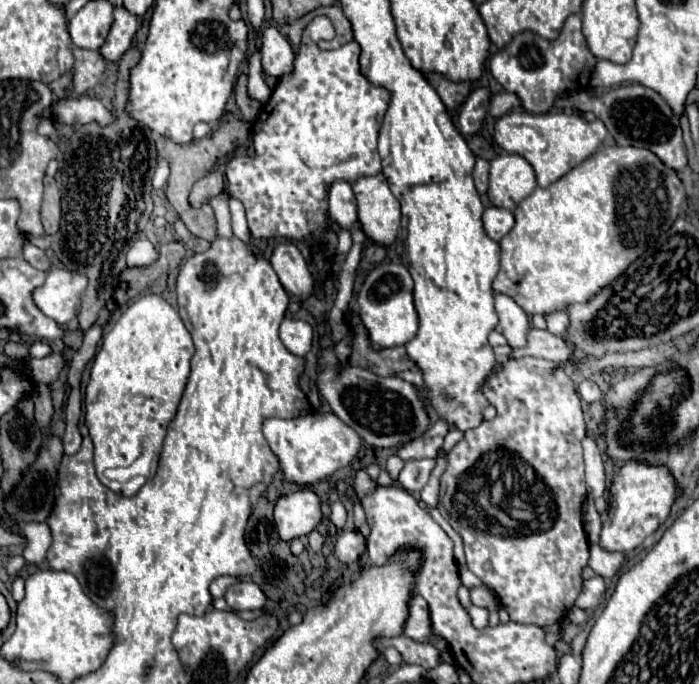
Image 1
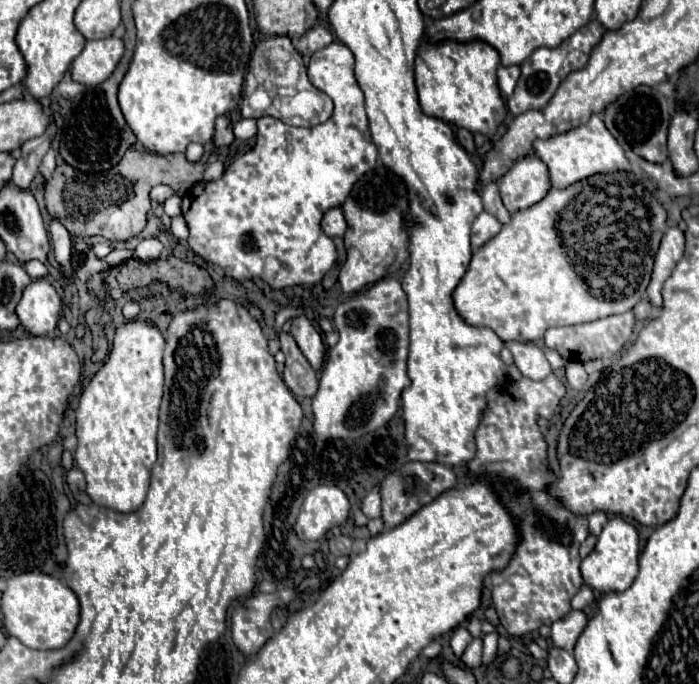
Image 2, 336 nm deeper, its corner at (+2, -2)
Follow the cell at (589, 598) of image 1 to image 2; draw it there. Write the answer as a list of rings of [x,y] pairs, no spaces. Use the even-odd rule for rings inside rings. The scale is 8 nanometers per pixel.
[[[580,610],[568,612],[562,620],[552,624],[552,636],[550,636],[552,644],[556,648],[572,652],[578,636],[584,630],[584,626],[586,626],[586,614],[584,612],[580,612]]]

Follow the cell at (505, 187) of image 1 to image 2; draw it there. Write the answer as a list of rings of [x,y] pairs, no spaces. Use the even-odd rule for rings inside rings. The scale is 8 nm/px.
[[[538,156],[520,158],[500,178],[498,188],[502,202],[510,212],[530,208],[540,202],[552,188],[548,166]]]

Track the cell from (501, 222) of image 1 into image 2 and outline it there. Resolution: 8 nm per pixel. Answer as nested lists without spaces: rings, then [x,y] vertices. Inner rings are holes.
[[[482,212],[476,216],[474,224],[472,224],[472,248],[480,248],[482,244],[486,244],[492,236],[496,236],[500,232],[502,224],[488,212]]]

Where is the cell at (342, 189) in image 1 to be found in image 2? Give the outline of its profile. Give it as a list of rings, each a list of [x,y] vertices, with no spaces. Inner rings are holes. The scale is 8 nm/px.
[[[332,208],[332,210],[328,210],[324,214],[324,218],[322,218],[322,230],[324,230],[326,236],[330,236],[330,238],[344,236],[346,228],[348,228],[348,224],[346,224],[344,214],[342,214],[340,208]]]

